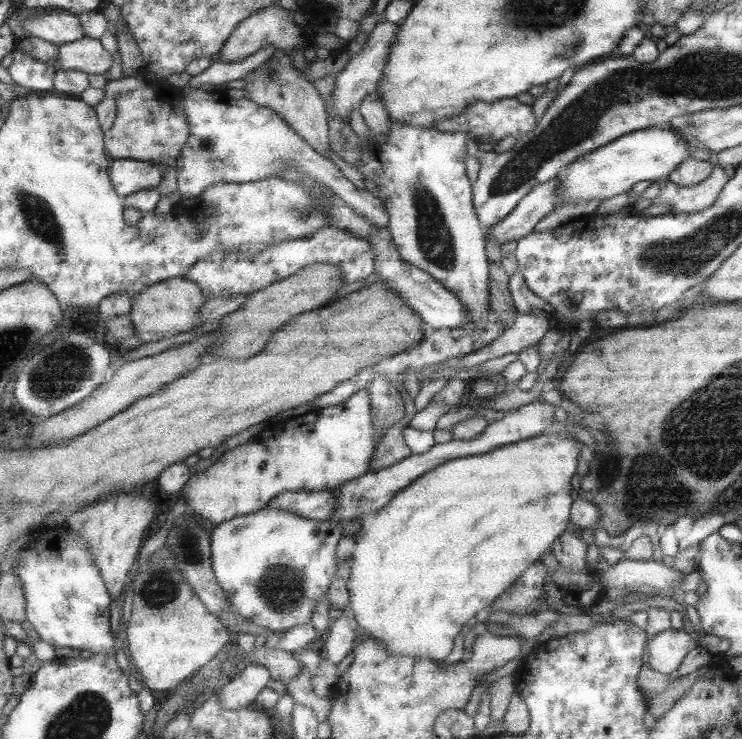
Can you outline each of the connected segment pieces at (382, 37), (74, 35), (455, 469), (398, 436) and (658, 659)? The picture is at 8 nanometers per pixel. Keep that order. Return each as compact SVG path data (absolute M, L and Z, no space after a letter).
M385 21L378 24L373 32L370 33L364 48L357 55L354 55L347 64L346 69L338 74L338 85L336 85L336 91L334 91L334 96L336 97L332 101L334 107L330 107L330 104L328 104L329 112L334 112L333 114L337 115L341 120L351 122L354 110L361 106L368 95L377 92L384 75L386 75L383 64L388 61L388 56L392 52L393 42L395 42L398 30L399 24L394 25Z
M52 10L43 16L33 16L24 20L21 26L30 37L40 38L58 46L86 38L81 16L61 10Z
M549 430L540 436L512 442L486 454L457 458L440 464L436 469L428 472L427 475L420 476L415 483L394 496L388 507L384 507L378 512L376 524L374 524L372 514L368 514L366 518L364 516L362 518L363 528L355 535L357 544L354 554L350 557L353 562L352 578L350 579L352 590L350 606L360 626L366 630L365 638L380 640L388 648L388 652L394 656L432 658L442 664L446 656L452 652L454 639L458 633L462 632L462 626L485 607L494 604L500 596L504 596L510 590L510 586L522 576L522 572L532 566L534 562L539 561L541 556L550 550L554 540L571 527L570 507L574 499L570 496L570 480L577 467L576 458L578 458L578 450L576 450L574 438L568 438L568 436L564 436L564 433Z
M402 417L400 421L388 428L384 439L377 446L376 455L371 463L371 471L389 468L411 456L411 450L406 446L402 431L408 426L410 418Z
M668 629L658 636L648 637L648 666L662 674L675 675L680 663L690 650L696 648L696 640L685 629Z

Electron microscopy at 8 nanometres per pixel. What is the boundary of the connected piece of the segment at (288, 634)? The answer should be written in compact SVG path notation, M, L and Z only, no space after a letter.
M300 624L288 631L267 633L268 646L287 651L302 651L309 648L310 644L320 636L315 624Z

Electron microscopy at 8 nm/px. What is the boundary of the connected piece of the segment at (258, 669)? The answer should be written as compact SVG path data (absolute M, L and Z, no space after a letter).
M253 661L247 662L230 684L217 694L222 697L222 705L226 709L246 708L256 701L256 698L266 690L268 682L273 679L267 666L258 665Z

